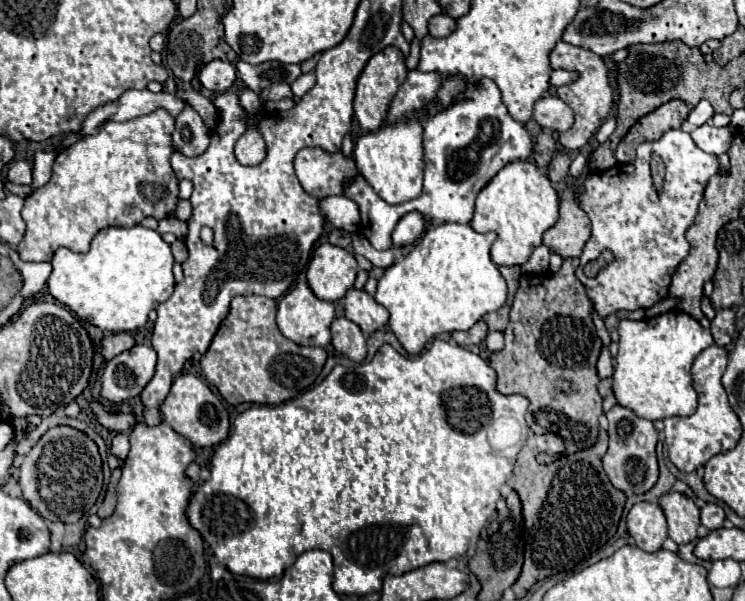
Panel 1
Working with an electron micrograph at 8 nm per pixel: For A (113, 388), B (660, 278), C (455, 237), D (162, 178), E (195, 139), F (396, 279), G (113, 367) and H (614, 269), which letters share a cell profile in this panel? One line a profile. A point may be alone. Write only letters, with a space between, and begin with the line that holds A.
A G
B H
C F
D
E

